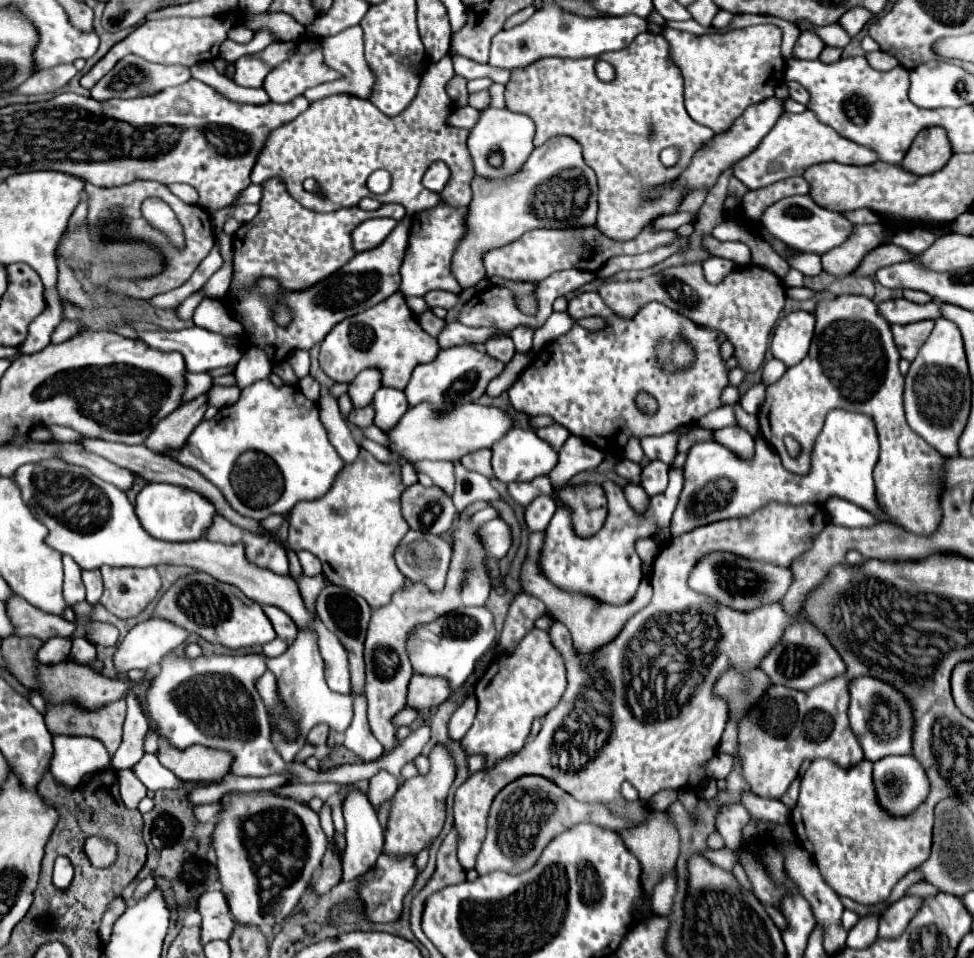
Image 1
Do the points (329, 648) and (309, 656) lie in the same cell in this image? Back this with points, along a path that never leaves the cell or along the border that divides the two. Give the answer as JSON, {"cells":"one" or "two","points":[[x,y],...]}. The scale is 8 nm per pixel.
{"cells":"two","points":[[313,624],[318,635],[319,651],[324,659],[324,678],[328,688],[338,694],[351,695]]}

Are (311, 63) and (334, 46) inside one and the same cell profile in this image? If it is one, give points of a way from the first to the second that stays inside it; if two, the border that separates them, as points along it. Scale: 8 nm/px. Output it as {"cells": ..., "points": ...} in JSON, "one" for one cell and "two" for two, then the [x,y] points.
{"cells":"two","points":[[303,94],[310,88],[341,78],[340,72],[333,70],[332,67],[325,63],[325,55],[323,55],[323,49],[320,45]]}

